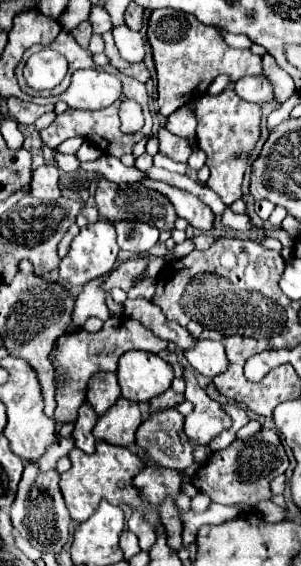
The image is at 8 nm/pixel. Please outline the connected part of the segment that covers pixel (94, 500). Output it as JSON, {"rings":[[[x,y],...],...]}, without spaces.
{"rings":[[[97,441],[97,451],[93,455],[83,453],[81,449],[73,449],[69,453],[71,469],[61,475],[61,491],[67,503],[67,509],[71,513],[71,519],[77,523],[87,521],[95,509],[99,507],[101,499],[107,499],[113,505],[127,505],[127,507],[141,507],[145,511],[145,497],[141,491],[137,491],[133,479],[141,473],[143,461],[127,447],[113,447],[109,443]]]}

